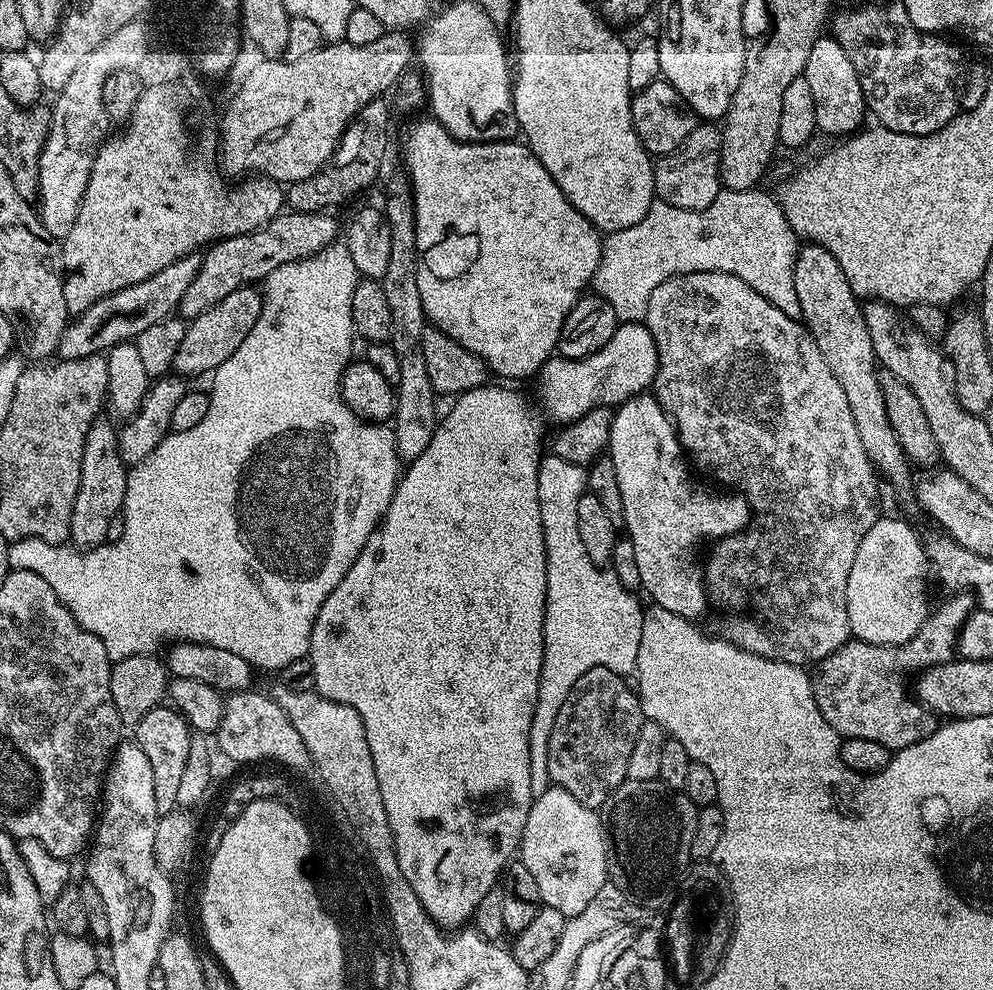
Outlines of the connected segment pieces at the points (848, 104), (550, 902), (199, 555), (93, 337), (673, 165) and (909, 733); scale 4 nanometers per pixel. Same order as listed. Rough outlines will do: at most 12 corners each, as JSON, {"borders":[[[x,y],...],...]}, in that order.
{"borders":[[[831,35],[810,46],[804,77],[821,133],[848,138],[866,101]],[[574,794],[533,799],[518,860],[543,907],[582,914],[608,880],[604,827]],[[278,266],[124,529],[9,543],[109,660],[272,674],[390,506],[361,279]],[[199,251],[69,319],[59,359],[135,341],[179,309]],[[712,122],[655,161],[656,196],[682,210],[710,206],[722,189]],[[958,592],[905,644],[849,639],[812,693],[842,738],[899,750],[938,720],[904,675],[945,664],[974,610]]]}

